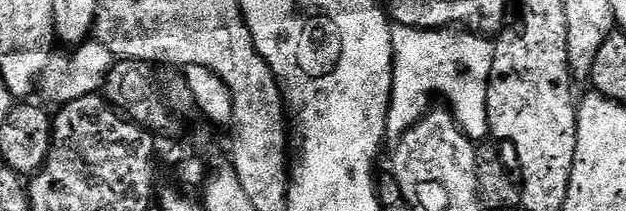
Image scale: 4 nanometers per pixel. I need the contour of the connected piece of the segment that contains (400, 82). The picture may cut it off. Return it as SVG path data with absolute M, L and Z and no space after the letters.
M395 25L390 31L394 49L394 79L390 93L390 111L386 117L386 137L397 140L404 136L431 109L430 97L439 94L458 126L466 133L467 138L479 140L490 134L488 120L488 84L494 59L494 42L489 37L475 34L465 28L443 28L441 30L421 30Z

